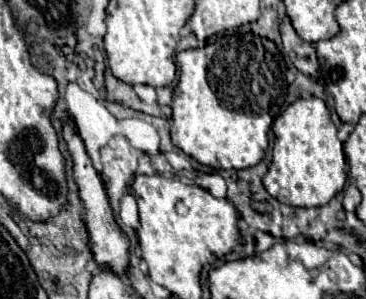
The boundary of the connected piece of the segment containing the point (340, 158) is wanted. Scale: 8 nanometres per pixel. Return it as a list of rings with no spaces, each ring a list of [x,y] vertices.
[[[299,98],[273,122],[275,146],[273,162],[263,176],[265,190],[289,206],[323,206],[337,192],[343,190],[347,180],[345,152],[337,138],[337,128],[331,112],[319,98]]]

